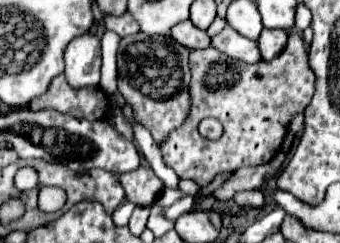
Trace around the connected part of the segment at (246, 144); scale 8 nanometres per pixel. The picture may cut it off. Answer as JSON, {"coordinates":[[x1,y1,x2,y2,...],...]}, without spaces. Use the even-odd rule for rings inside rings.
{"coordinates":[[298,32,288,36,284,52,270,62,244,64,212,46,190,52,190,118,160,144,166,164,174,168,178,178,190,178,200,186,208,186,220,172,260,166,280,152,290,118,296,112,304,112,314,94,314,72,308,66,306,44],[208,116,222,122,224,134,220,140,208,140,198,134,200,120]]}

